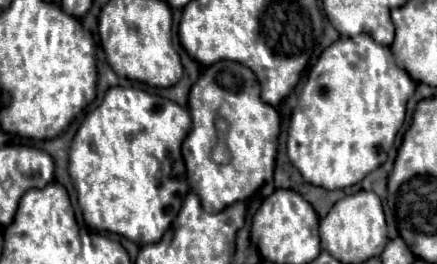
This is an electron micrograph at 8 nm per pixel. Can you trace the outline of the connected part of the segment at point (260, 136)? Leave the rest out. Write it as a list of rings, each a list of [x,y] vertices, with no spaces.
[[[216,62],[208,66],[190,90],[188,110],[192,116],[192,130],[182,144],[182,156],[188,168],[188,184],[200,196],[204,210],[220,212],[226,206],[248,200],[273,178],[280,132],[278,112],[260,100],[260,84],[254,72],[238,62]]]

